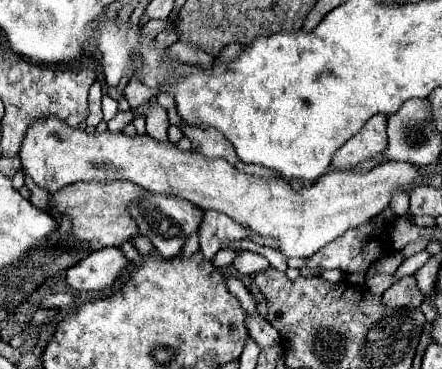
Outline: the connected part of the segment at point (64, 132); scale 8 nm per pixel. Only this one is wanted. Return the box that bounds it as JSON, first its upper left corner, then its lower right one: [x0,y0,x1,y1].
[20,119,420,259]

